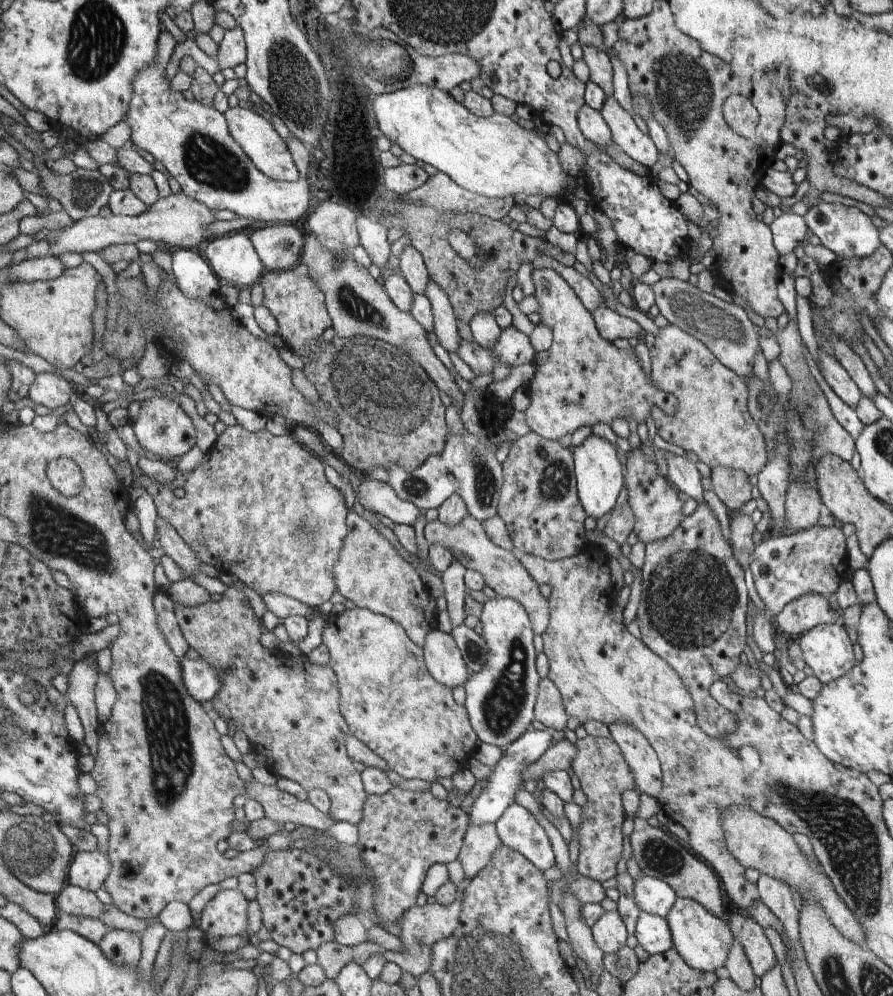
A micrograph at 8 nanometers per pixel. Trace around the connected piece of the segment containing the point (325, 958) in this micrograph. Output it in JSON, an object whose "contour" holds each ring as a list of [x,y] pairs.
{"contour":[[[366,940],[353,947],[342,946],[338,941],[321,944],[316,950],[317,963],[324,969],[328,979],[334,979],[348,963],[364,964],[374,953],[383,951],[378,943]]]}

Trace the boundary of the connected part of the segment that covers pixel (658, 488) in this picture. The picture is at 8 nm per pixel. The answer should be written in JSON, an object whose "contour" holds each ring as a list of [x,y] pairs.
{"contour":[[[643,446],[632,449],[626,462],[626,488],[628,510],[634,513],[633,531],[644,544],[668,538],[681,526],[682,502],[676,488],[667,478],[658,473],[658,465],[646,457]]]}

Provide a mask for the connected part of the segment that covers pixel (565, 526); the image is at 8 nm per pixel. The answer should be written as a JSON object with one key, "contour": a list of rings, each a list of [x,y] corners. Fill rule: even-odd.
{"contour":[[[531,430],[511,443],[510,452],[501,467],[504,484],[497,515],[509,530],[515,552],[549,561],[576,555],[584,544],[587,512],[578,500],[572,452],[559,441],[545,439]]]}

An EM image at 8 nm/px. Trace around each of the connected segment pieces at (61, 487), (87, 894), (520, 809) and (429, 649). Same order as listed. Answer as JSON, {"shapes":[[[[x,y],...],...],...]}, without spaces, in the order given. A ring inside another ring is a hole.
{"shapes":[[[[67,458],[50,463],[48,475],[54,488],[67,497],[78,494],[86,482],[83,466]]],[[[70,883],[58,894],[57,905],[63,913],[99,919],[104,905],[94,891]]],[[[517,803],[508,805],[495,827],[502,844],[526,854],[536,868],[544,871],[555,865],[546,831],[525,807]]],[[[433,630],[423,645],[426,664],[435,679],[449,687],[464,686],[469,680],[468,664],[453,635]]]]}

